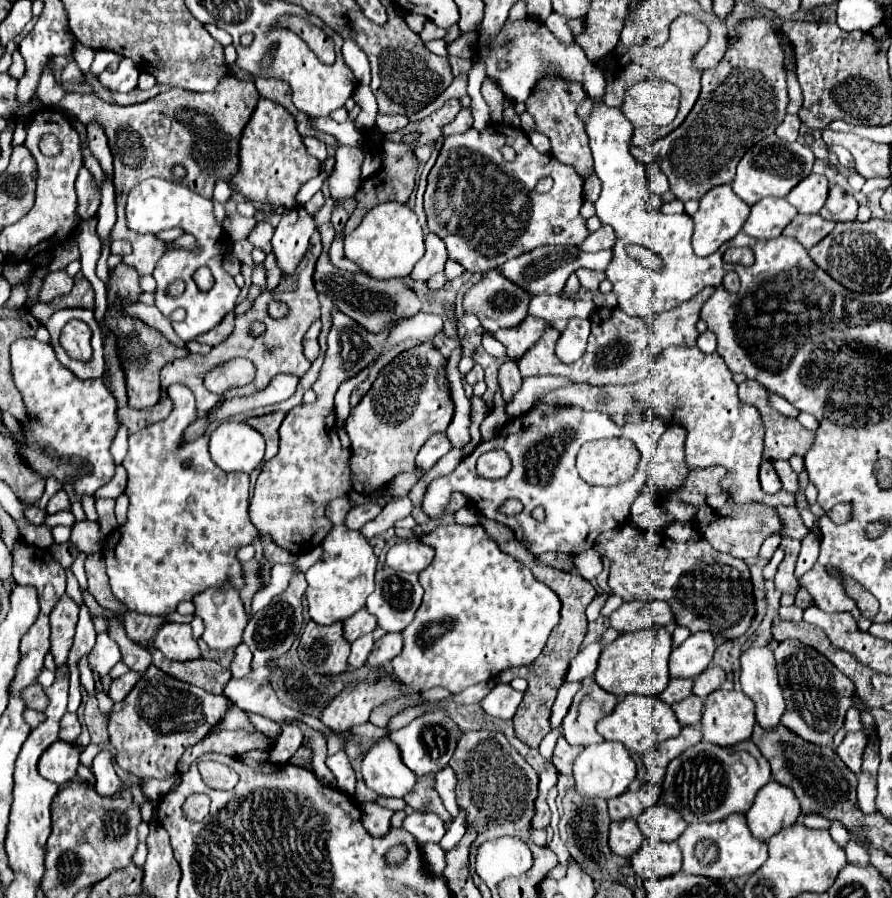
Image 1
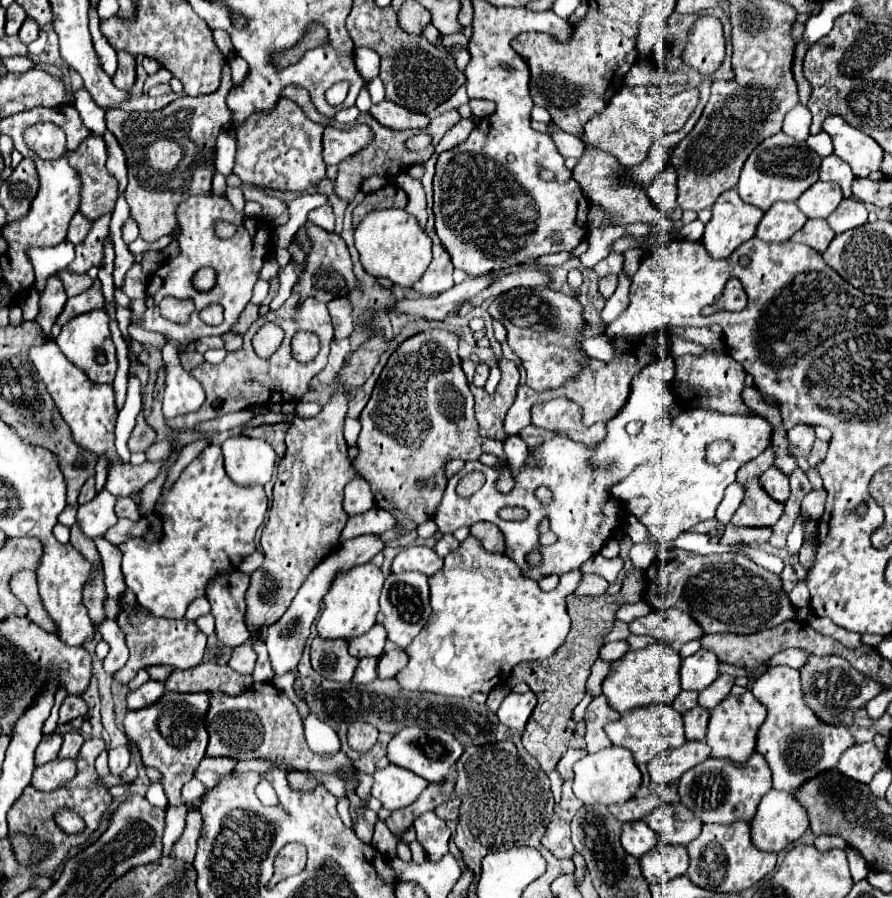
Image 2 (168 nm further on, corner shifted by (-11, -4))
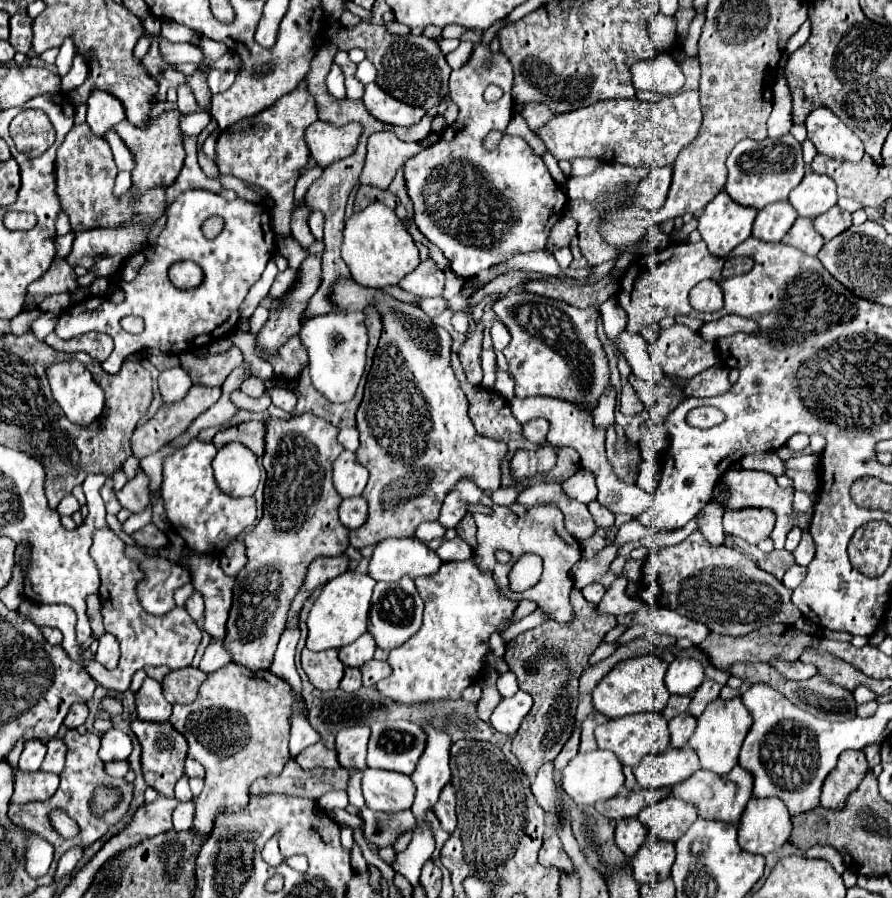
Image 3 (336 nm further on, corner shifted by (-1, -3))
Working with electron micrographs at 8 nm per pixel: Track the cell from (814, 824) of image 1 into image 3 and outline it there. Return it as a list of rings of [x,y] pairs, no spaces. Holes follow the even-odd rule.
[[[820,844],[818,846],[812,846],[810,850],[806,850],[806,856],[808,858],[824,858],[824,860],[828,860],[838,874],[842,874],[846,870],[840,852],[836,848],[832,848],[832,846],[820,846]]]

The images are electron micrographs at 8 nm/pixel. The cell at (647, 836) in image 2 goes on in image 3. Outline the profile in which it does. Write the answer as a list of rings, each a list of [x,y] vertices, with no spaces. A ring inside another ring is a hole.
[[[626,818],[616,824],[614,842],[628,858],[632,858],[634,852],[638,852],[638,848],[644,844],[644,838],[646,838],[646,828],[640,824],[638,818]]]

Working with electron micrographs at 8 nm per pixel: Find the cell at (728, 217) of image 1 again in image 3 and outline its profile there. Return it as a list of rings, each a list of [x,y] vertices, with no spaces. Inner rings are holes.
[[[724,190],[706,204],[698,218],[698,232],[710,254],[728,256],[732,248],[750,236],[756,208],[736,204]]]

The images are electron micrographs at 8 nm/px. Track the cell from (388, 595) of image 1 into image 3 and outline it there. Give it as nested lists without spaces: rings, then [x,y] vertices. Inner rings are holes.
[[[404,576],[402,580],[394,584],[378,582],[372,594],[372,608],[370,608],[370,618],[368,618],[368,630],[374,636],[376,646],[386,648],[386,650],[402,646],[408,638],[412,638],[420,630],[422,610],[424,610],[424,602],[410,576]]]

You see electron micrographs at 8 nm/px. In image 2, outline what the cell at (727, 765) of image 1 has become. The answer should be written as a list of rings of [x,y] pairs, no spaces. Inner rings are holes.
[[[760,757],[760,767],[734,765],[732,761],[722,759],[708,759],[688,773],[682,775],[678,783],[680,803],[694,811],[704,823],[734,823],[734,821],[752,821],[760,799],[772,789],[772,773]]]

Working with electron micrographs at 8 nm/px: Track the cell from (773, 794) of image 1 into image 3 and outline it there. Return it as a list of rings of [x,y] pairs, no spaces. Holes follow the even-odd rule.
[[[750,798],[738,822],[740,846],[762,856],[780,850],[790,832],[790,812],[778,798]]]

